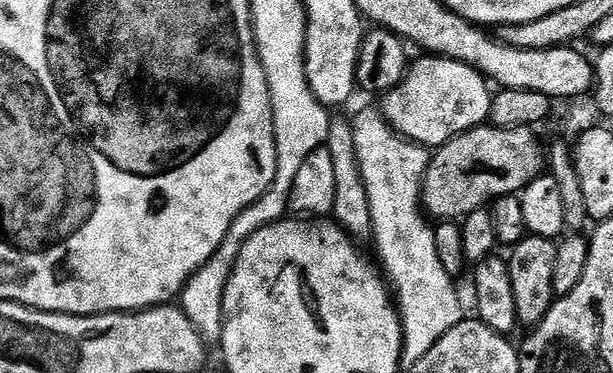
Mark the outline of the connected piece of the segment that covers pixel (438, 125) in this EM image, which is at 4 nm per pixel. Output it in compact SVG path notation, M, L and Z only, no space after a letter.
M444 57L421 58L425 59L410 62L405 78L384 92L379 110L398 135L426 149L436 149L456 135L482 126L489 118L493 95L485 76L474 67Z

